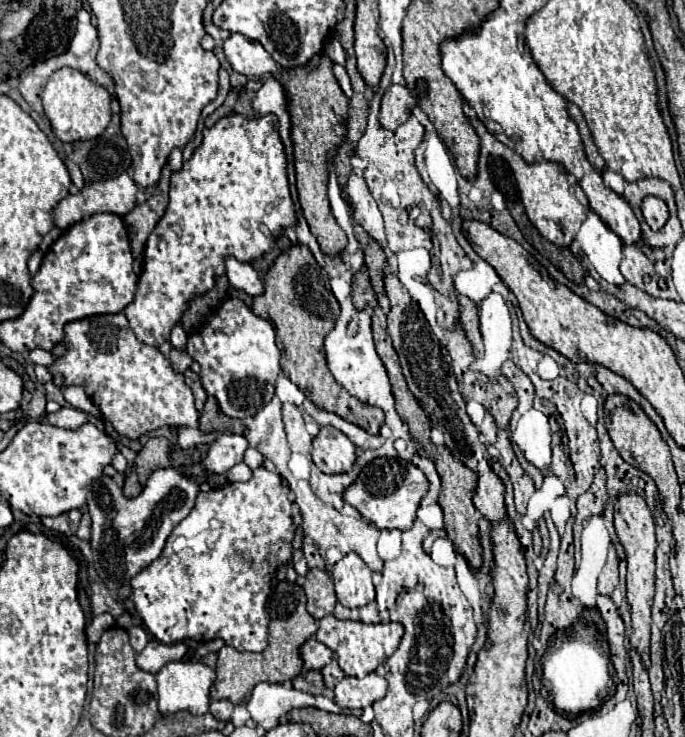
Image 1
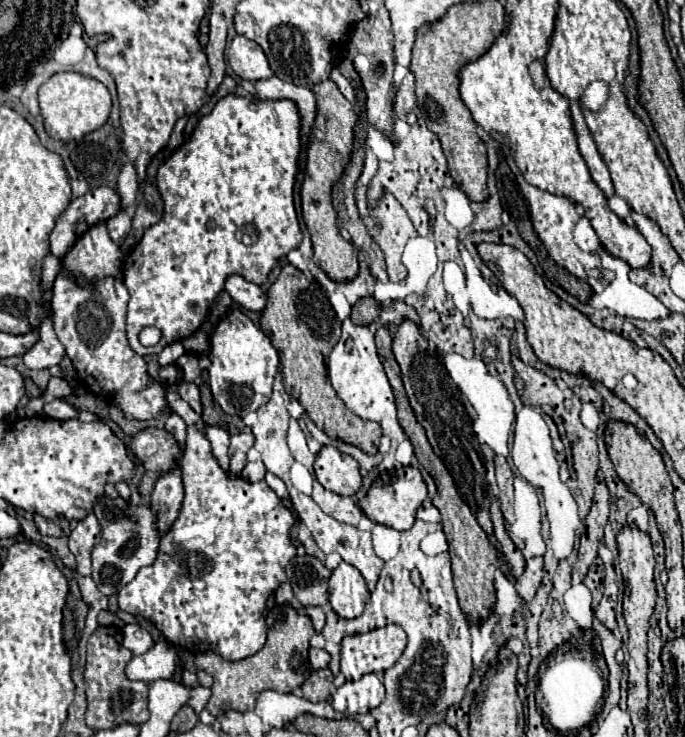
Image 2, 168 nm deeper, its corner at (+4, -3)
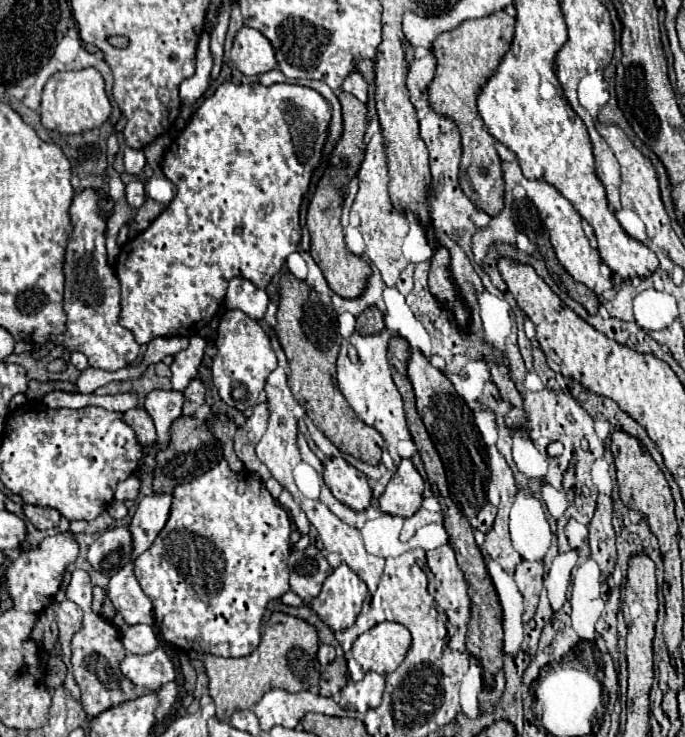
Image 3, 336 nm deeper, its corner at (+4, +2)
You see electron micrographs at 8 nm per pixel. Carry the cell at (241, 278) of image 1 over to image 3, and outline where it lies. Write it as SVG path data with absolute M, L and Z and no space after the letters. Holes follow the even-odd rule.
M235 277L229 281L225 305L229 309L241 309L251 319L261 319L269 305L269 297L263 289L255 287L251 281L247 281L243 277Z

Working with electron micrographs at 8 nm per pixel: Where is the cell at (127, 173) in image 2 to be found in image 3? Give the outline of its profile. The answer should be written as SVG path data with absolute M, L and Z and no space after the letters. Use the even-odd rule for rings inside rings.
M125 149L125 173L133 173L133 175L139 175L145 167L145 157L143 157L143 151L137 151L137 149Z

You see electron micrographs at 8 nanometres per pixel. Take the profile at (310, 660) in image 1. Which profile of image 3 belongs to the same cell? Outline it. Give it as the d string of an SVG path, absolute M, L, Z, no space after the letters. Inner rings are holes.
M319 645L317 659L319 659L321 667L325 667L327 663L331 663L335 659L335 647L331 647L331 645Z

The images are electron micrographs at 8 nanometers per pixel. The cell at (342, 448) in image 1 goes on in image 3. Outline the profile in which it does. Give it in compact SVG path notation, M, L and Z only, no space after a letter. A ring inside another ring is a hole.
M331 457L323 465L323 481L331 493L355 511L363 511L371 503L371 487L367 477L341 457Z

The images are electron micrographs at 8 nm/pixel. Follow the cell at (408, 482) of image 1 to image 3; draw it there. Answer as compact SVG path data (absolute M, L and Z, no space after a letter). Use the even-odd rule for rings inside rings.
M403 459L379 497L379 511L397 517L413 517L421 509L423 479L411 459Z

